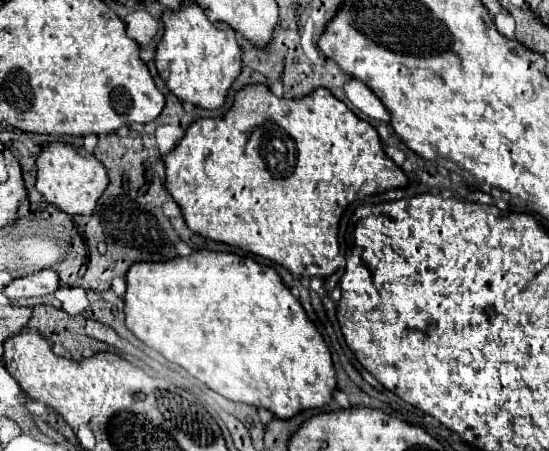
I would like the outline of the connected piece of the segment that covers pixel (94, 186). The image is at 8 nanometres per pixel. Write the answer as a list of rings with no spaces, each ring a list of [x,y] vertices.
[[[52,142],[44,146],[38,160],[38,178],[36,178],[36,190],[48,200],[48,204],[54,204],[58,210],[66,214],[82,214],[88,216],[94,212],[96,202],[100,194],[104,194],[108,186],[108,174],[102,162],[98,162],[90,152],[86,152],[80,146],[64,144],[64,142]]]

